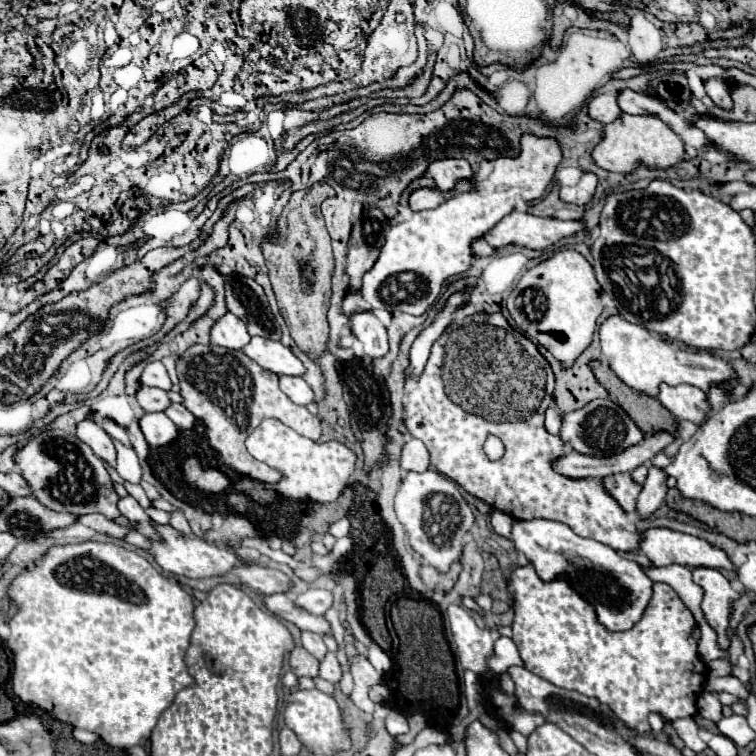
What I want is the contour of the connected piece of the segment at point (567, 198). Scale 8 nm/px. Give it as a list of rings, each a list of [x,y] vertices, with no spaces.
[[[583,173],[577,185],[561,187],[561,201],[575,203],[575,205],[587,205],[595,193],[595,187],[597,187],[597,175]]]

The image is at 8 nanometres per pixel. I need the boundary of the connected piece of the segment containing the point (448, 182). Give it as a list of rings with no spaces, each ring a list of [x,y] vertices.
[[[437,159],[429,163],[427,175],[435,179],[435,185],[439,189],[451,189],[457,179],[473,175],[473,169],[467,159]]]

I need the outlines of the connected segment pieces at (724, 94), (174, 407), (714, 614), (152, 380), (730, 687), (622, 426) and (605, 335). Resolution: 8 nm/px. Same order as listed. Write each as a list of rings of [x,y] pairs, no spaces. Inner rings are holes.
[[[711,77],[711,79],[705,81],[705,91],[713,99],[715,105],[719,105],[723,109],[731,109],[733,101],[731,101],[731,95],[729,95],[729,85],[725,81]]]
[[[171,403],[167,409],[165,409],[165,415],[181,429],[191,429],[195,425],[195,417],[181,405],[181,403]]]
[[[697,567],[697,569],[693,569],[693,581],[699,585],[699,587],[703,587],[703,603],[701,603],[701,609],[703,609],[703,613],[705,613],[705,619],[707,619],[707,623],[717,631],[717,635],[719,635],[719,645],[723,647],[723,649],[729,649],[729,637],[727,637],[727,627],[729,627],[729,613],[731,613],[731,601],[733,599],[737,599],[739,597],[739,593],[731,587],[731,583],[723,577],[723,573],[721,571],[717,571],[717,569],[709,569],[709,567]]]
[[[151,361],[141,373],[141,383],[149,387],[159,387],[159,389],[171,389],[171,381],[167,375],[167,369],[163,367],[161,361]]]
[[[735,675],[709,677],[709,679],[707,679],[707,685],[705,685],[705,691],[715,691],[715,693],[727,691],[727,693],[739,697],[743,703],[745,703],[747,697],[749,697],[749,693],[747,693],[747,689],[745,689],[745,683],[743,683],[741,679],[737,679]]]
[[[595,399],[583,409],[563,415],[561,433],[563,441],[571,445],[575,451],[585,455],[613,455],[615,451],[623,451],[643,439],[643,431],[631,421],[631,417],[611,399]]]
[[[611,315],[601,323],[599,339],[601,339],[601,353],[607,359],[609,367],[615,371],[615,375],[621,381],[625,381],[631,389],[653,395],[653,397],[657,397],[661,381],[667,385],[689,383],[689,385],[695,385],[695,387],[707,391],[711,385],[719,385],[719,383],[737,379],[729,361],[719,359],[707,351],[687,353],[683,349],[677,349],[673,343],[665,341],[657,333],[651,333],[649,329],[645,329],[641,325],[633,325],[633,323],[625,321],[621,315]]]

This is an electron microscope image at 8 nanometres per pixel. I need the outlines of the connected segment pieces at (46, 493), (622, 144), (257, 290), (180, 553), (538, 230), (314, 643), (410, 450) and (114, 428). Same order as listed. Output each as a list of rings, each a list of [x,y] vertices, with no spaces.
[[[63,429],[41,431],[29,443],[15,451],[13,461],[21,469],[21,475],[31,489],[31,495],[47,509],[65,511],[73,515],[101,513],[109,519],[119,515],[119,497],[113,491],[113,483],[109,479],[107,469],[103,467],[101,459],[91,451],[91,447],[79,441],[77,435]]]
[[[623,113],[613,123],[605,125],[603,139],[593,149],[593,159],[599,167],[617,173],[629,173],[641,163],[655,169],[669,169],[685,159],[685,145],[681,137],[673,133],[673,129],[661,117],[653,113],[645,113],[645,115]]]
[[[225,275],[223,279],[227,309],[245,321],[249,335],[261,335],[279,341],[281,329],[275,323],[261,285],[243,275]]]
[[[153,523],[157,535],[161,537],[159,541],[151,541],[151,549],[149,553],[153,555],[155,563],[167,571],[167,573],[175,573],[175,575],[185,575],[185,577],[193,577],[193,579],[199,579],[199,577],[213,577],[213,575],[225,575],[237,561],[239,557],[217,547],[215,543],[207,543],[207,541],[201,541],[197,539],[195,535],[183,535],[179,533],[177,529],[173,529],[171,525],[159,525],[159,523]]]
[[[511,211],[493,229],[489,229],[483,239],[495,249],[511,243],[527,249],[547,249],[555,241],[573,235],[579,229],[583,229],[579,221],[561,221],[553,217],[537,217],[531,213]]]
[[[301,631],[301,645],[303,645],[311,655],[315,655],[317,659],[323,657],[323,653],[327,653],[327,647],[325,647],[323,639],[321,639],[317,633],[311,633],[311,631]]]
[[[411,439],[403,445],[399,465],[405,471],[425,471],[429,469],[429,453],[419,439]]]
[[[103,419],[103,421],[99,421],[99,425],[111,435],[111,437],[115,437],[115,439],[119,439],[121,443],[125,443],[125,445],[131,445],[129,443],[129,437],[127,437],[127,431],[125,431],[125,427],[121,427],[121,425],[117,425],[115,421],[111,421],[111,419]]]

